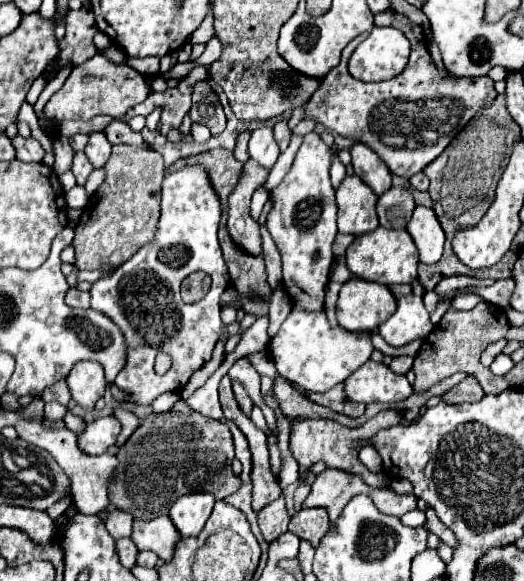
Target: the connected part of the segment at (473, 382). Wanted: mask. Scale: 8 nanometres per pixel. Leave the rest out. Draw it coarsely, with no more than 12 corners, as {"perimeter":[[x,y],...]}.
{"perimeter":[[476,377],[442,395],[446,403],[478,401],[484,397]]}

